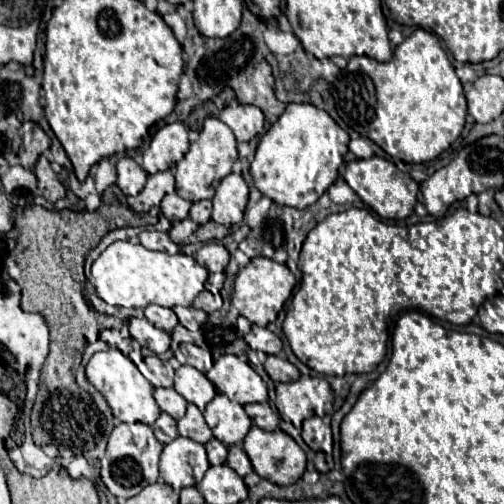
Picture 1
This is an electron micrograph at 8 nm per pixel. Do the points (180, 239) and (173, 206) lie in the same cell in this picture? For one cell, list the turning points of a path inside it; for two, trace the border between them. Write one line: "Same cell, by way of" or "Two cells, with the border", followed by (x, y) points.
Two cells, with the border (172, 223), (174, 223), (176, 220), (185, 220), (189, 217)

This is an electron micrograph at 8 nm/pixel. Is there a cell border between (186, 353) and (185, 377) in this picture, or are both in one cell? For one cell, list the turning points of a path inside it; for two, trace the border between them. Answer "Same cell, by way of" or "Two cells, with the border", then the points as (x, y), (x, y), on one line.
Two cells, with the border (182, 366), (193, 366), (194, 368), (200, 370), (200, 372), (205, 373)

